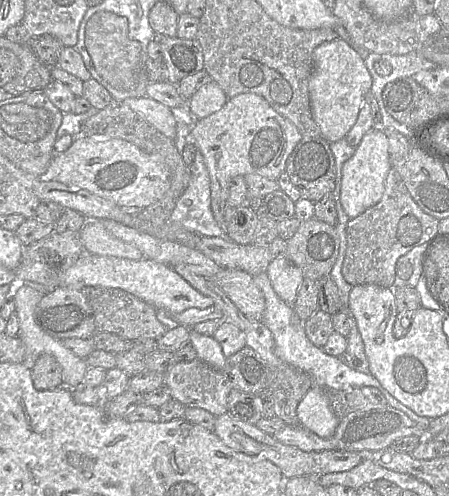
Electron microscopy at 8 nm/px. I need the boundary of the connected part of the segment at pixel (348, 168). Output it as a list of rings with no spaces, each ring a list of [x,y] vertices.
[[[375,127],[364,135],[354,155],[342,167],[340,202],[350,219],[359,216],[381,200],[385,180],[391,168],[388,138],[383,128]]]

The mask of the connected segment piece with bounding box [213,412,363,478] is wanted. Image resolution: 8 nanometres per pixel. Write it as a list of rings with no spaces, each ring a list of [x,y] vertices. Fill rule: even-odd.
[[[228,412],[217,416],[213,432],[231,449],[244,454],[264,458],[275,464],[285,478],[296,476],[317,477],[326,473],[348,471],[363,461],[357,452],[344,450],[325,450],[305,452],[296,447],[285,445],[274,439],[271,435],[250,425],[234,420]]]

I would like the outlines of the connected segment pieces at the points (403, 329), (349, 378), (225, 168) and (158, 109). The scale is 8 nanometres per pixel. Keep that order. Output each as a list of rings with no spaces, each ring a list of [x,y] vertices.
[[[393,285],[392,289],[397,305],[393,334],[396,338],[402,338],[407,334],[416,310],[422,306],[421,298],[416,287]]]
[[[266,272],[253,276],[255,284],[262,291],[266,308],[261,322],[271,331],[274,339],[275,354],[298,370],[307,373],[314,381],[314,385],[328,392],[349,392],[355,387],[371,386],[377,388],[386,398],[390,406],[404,412],[420,426],[428,425],[431,419],[417,415],[407,406],[393,397],[381,383],[369,372],[369,363],[365,354],[365,346],[361,337],[357,321],[349,314],[350,334],[347,336],[347,348],[340,357],[328,355],[323,348],[314,346],[307,338],[304,322],[294,312],[293,306],[284,303],[275,293]]]
[[[241,93],[228,98],[220,110],[197,119],[190,125],[190,142],[201,152],[210,178],[211,210],[224,233],[224,214],[228,207],[228,186],[231,179],[255,173],[277,180],[286,171],[287,159],[302,134],[262,96],[254,93]]]
[[[149,97],[128,98],[123,103],[162,134],[175,139],[177,122],[169,107]]]

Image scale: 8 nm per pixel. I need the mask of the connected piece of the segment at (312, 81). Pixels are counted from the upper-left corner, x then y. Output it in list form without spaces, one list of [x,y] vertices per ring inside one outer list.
[[[338,37],[314,49],[313,71],[309,79],[310,108],[325,140],[331,143],[345,138],[355,124],[371,86],[372,77],[365,61],[347,38]]]

